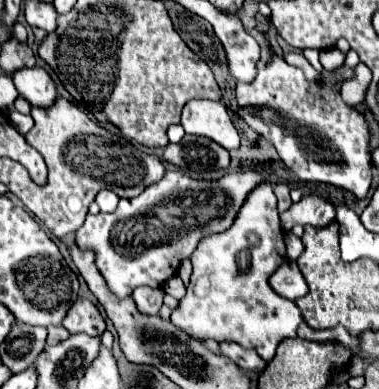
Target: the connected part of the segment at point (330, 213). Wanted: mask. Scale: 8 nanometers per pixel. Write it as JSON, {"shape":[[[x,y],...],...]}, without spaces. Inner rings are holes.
{"shape":[[[303,196],[301,202],[291,204],[287,212],[281,214],[281,224],[289,232],[295,224],[309,224],[315,228],[325,228],[335,220],[335,206],[321,196]]]}

